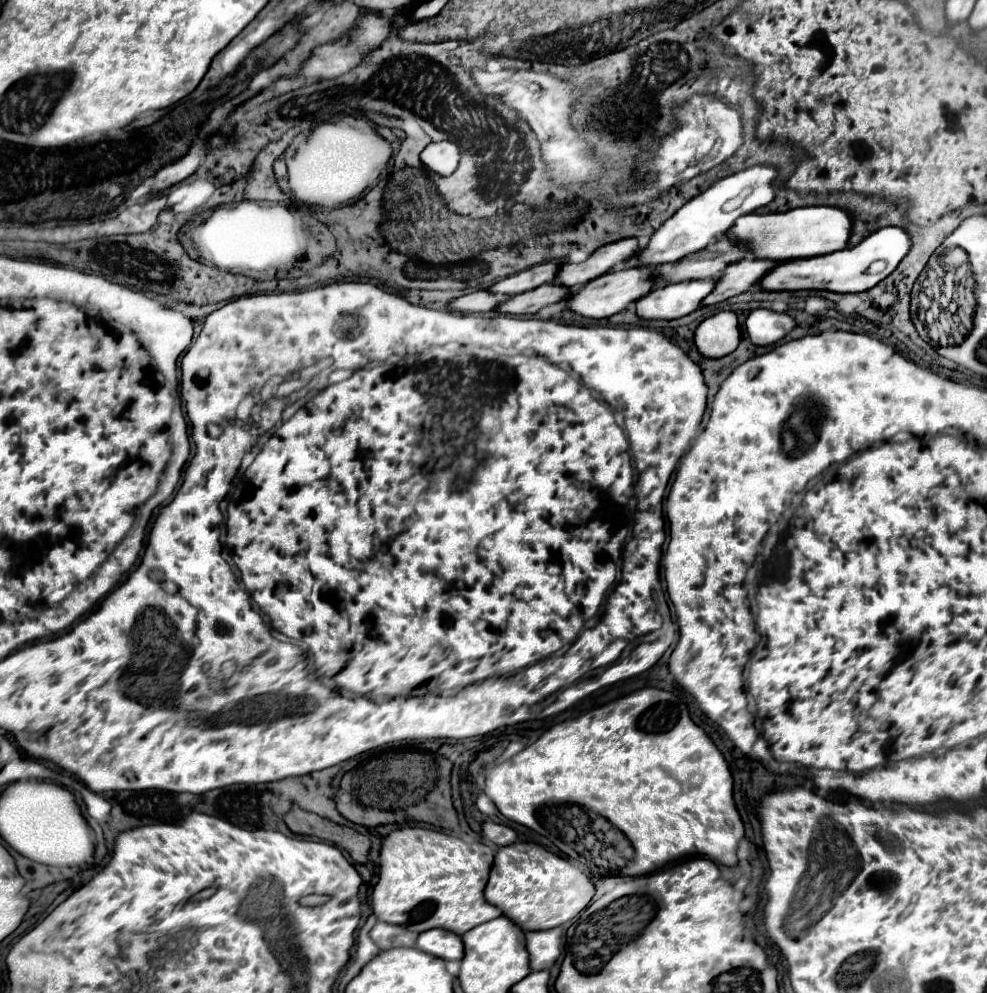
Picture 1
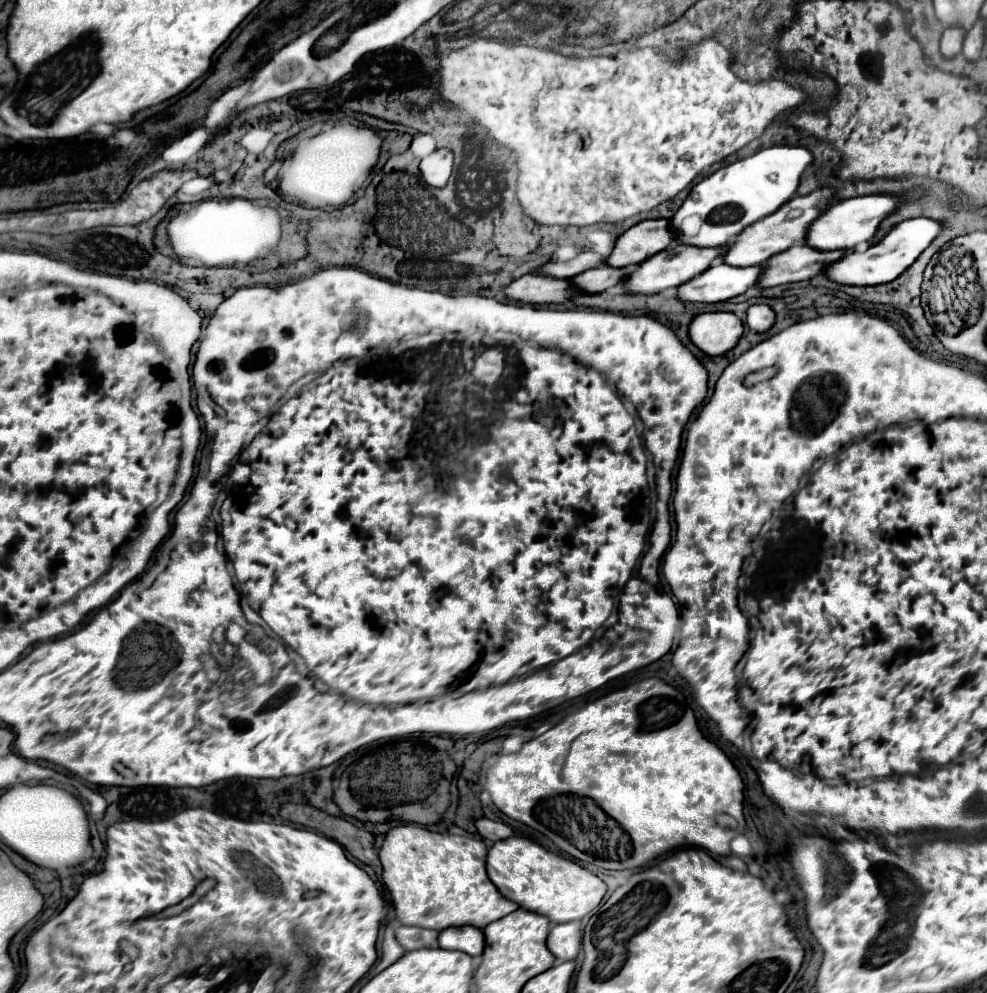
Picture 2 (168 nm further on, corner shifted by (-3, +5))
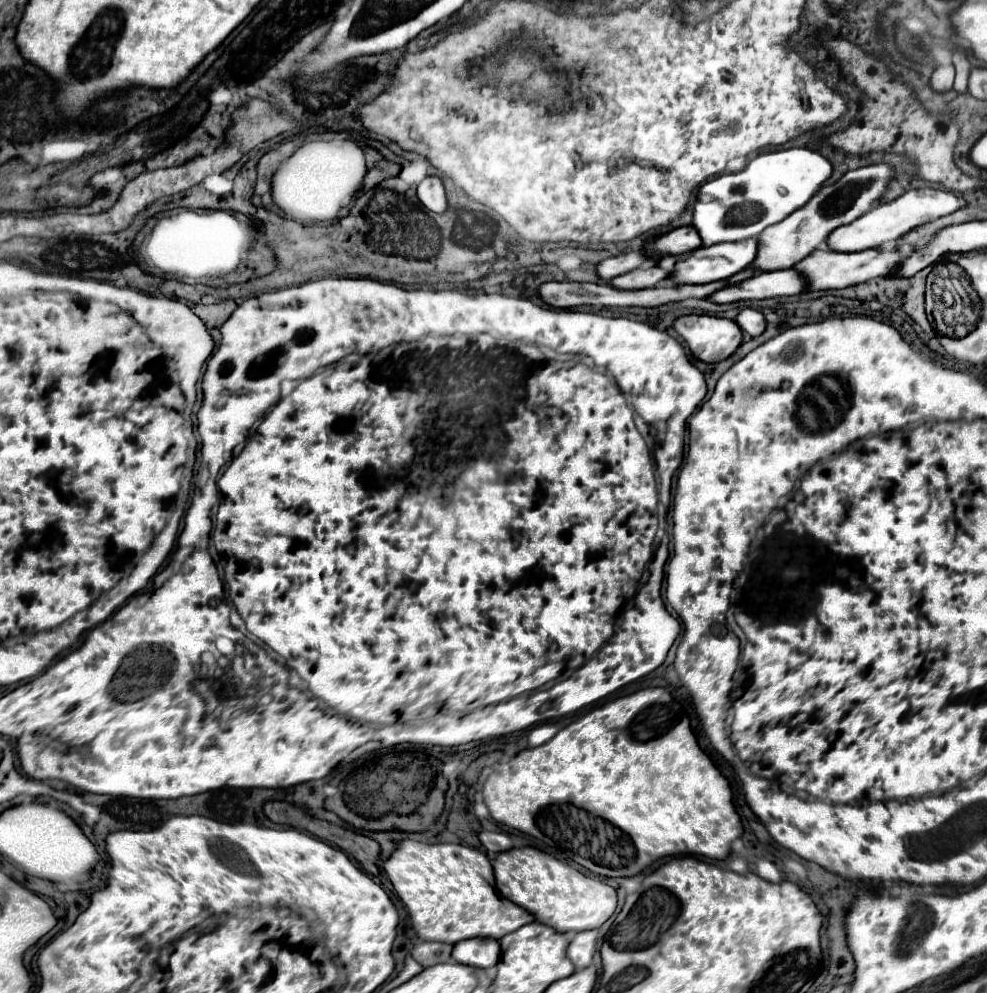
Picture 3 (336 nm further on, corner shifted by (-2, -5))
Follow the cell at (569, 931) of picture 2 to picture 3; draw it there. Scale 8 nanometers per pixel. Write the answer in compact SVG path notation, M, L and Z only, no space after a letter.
M599 929L577 933L567 949L569 959L575 963L577 969L589 967L597 953L599 953Z

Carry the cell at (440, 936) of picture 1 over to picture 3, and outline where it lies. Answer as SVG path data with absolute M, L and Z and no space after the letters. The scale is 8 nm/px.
M467 939L467 943L455 945L453 959L471 967L495 967L501 959L501 947L497 939Z

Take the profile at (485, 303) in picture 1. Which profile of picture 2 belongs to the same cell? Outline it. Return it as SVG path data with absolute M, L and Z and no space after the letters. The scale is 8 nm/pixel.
M524 275L520 279L514 279L502 291L510 301L520 301L530 305L564 303L576 295L568 279L552 279L538 275Z

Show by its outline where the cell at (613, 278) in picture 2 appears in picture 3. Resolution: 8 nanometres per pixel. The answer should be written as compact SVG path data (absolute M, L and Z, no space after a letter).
M655 265L655 267L647 267L647 269L643 267L639 271L629 271L627 275L619 275L609 283L615 289L645 289L645 287L655 287L661 281L667 281L669 275L671 275L669 271Z

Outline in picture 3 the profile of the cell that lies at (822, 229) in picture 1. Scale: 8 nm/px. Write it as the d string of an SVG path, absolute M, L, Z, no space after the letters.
M911 189L907 193L903 193L901 197L889 201L889 203L881 203L879 207L871 209L867 215L863 215L861 219L857 219L851 225L843 225L839 227L835 233L829 235L827 243L831 243L833 251L863 251L863 249L873 249L879 247L885 241L895 241L901 235L905 235L907 231L925 225L929 221L935 221L943 215L955 213L957 209L965 207L967 201L963 197L957 197L955 193L949 191L941 191L941 189Z

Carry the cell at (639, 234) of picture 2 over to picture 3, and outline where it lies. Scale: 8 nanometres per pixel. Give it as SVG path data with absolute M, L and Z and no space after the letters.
M691 225L665 233L665 235L657 237L651 245L653 255L685 255L699 247L703 247L703 241L701 241L699 233L695 231L695 227L691 227Z

